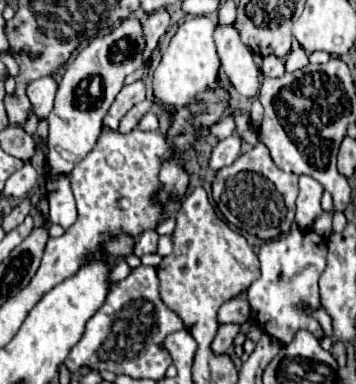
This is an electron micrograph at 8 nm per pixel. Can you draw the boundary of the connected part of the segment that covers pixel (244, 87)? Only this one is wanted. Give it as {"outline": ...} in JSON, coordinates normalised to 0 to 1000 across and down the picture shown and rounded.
{"outline":[[[652,65],[607,70],[601,112],[624,159],[624,185],[640,195],[652,227],[674,247],[708,258],[730,232],[730,185],[713,164],[708,133],[674,107],[674,91]]]}

